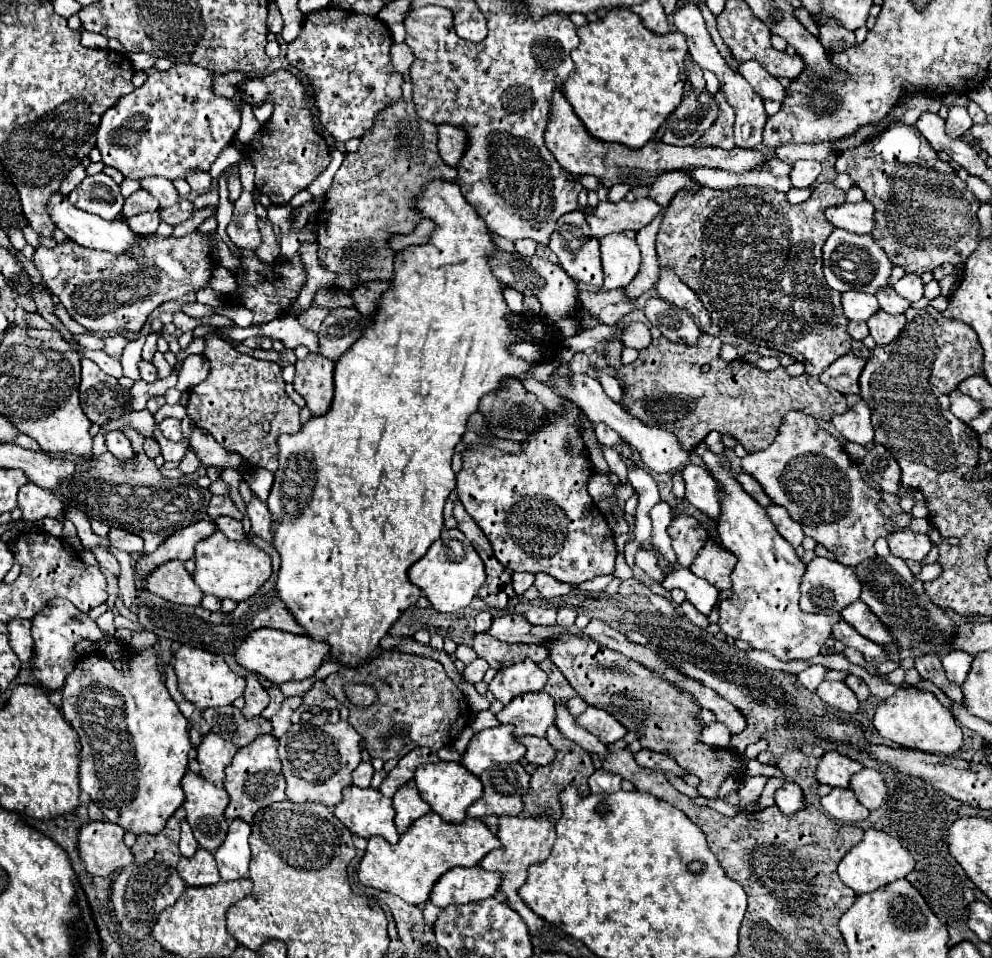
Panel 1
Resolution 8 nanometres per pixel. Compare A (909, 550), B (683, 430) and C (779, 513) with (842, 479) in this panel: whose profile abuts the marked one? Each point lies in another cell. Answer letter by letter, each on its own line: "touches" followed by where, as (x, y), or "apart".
A: touches (893, 532)
B: touches (779, 426)
C: touches (792, 517)

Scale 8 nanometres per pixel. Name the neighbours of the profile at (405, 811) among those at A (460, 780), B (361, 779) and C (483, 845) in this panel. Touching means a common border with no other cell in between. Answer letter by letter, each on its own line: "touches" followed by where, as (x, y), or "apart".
A: touches (421, 796)
B: apart
C: touches (414, 821)

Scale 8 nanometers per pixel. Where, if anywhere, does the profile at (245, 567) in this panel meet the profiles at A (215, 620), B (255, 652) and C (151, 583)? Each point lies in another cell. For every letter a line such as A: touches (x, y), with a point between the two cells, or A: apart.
A: touches (257, 592)
B: apart
C: touches (196, 585)

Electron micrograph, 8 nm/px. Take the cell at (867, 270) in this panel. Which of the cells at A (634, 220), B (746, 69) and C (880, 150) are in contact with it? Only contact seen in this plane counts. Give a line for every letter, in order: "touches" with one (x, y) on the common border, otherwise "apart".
A: apart
B: apart
C: touches (883, 249)

